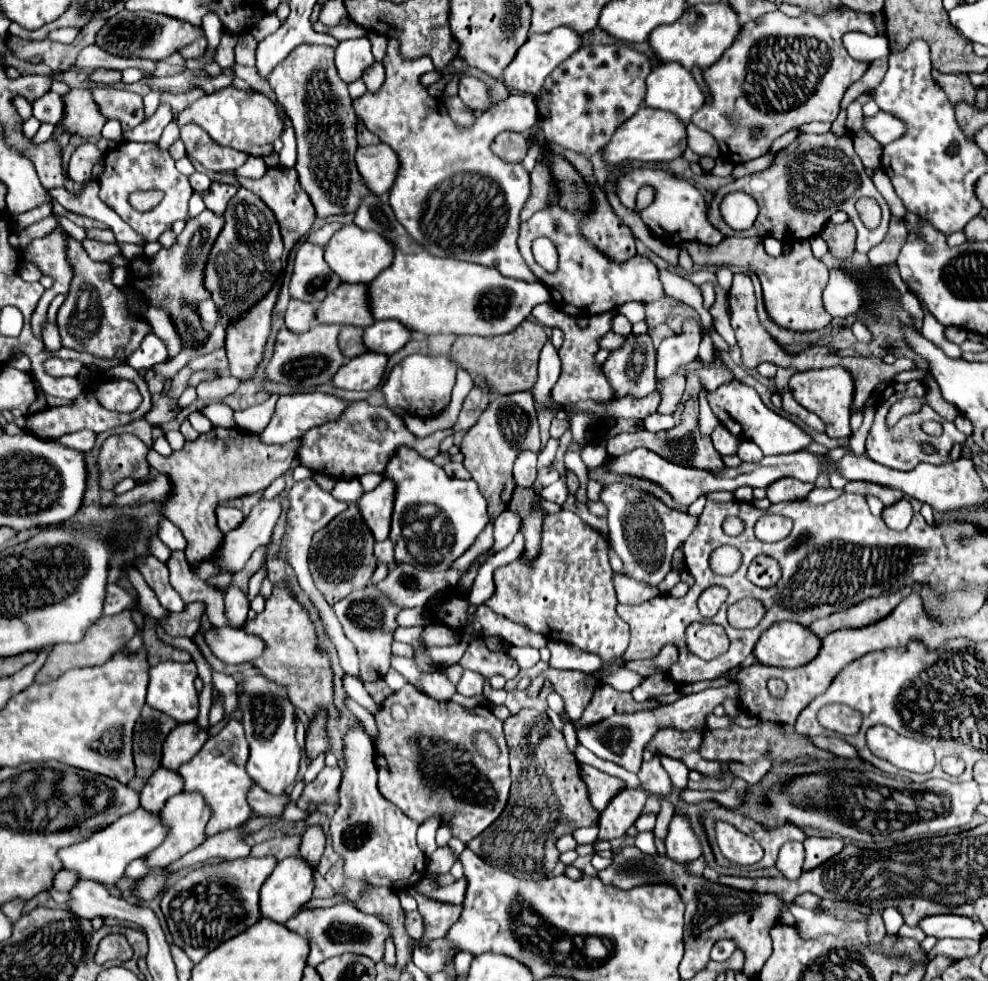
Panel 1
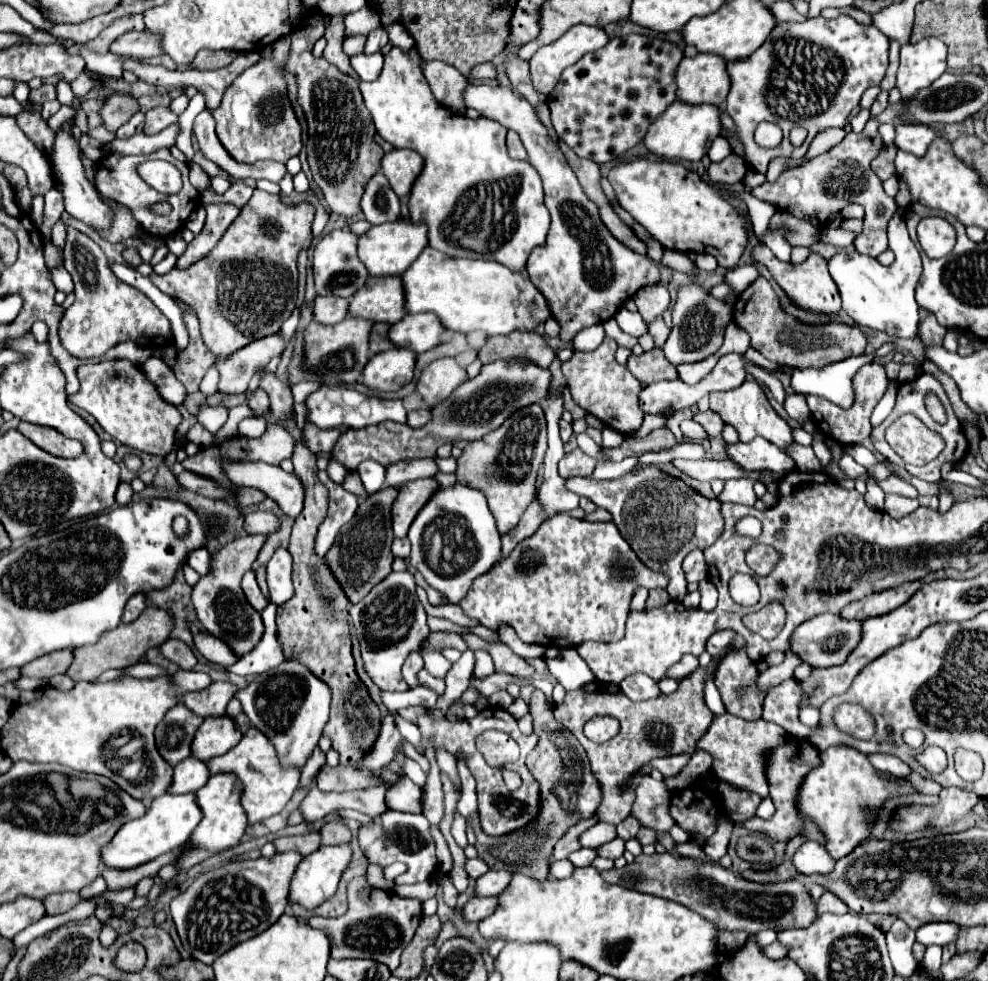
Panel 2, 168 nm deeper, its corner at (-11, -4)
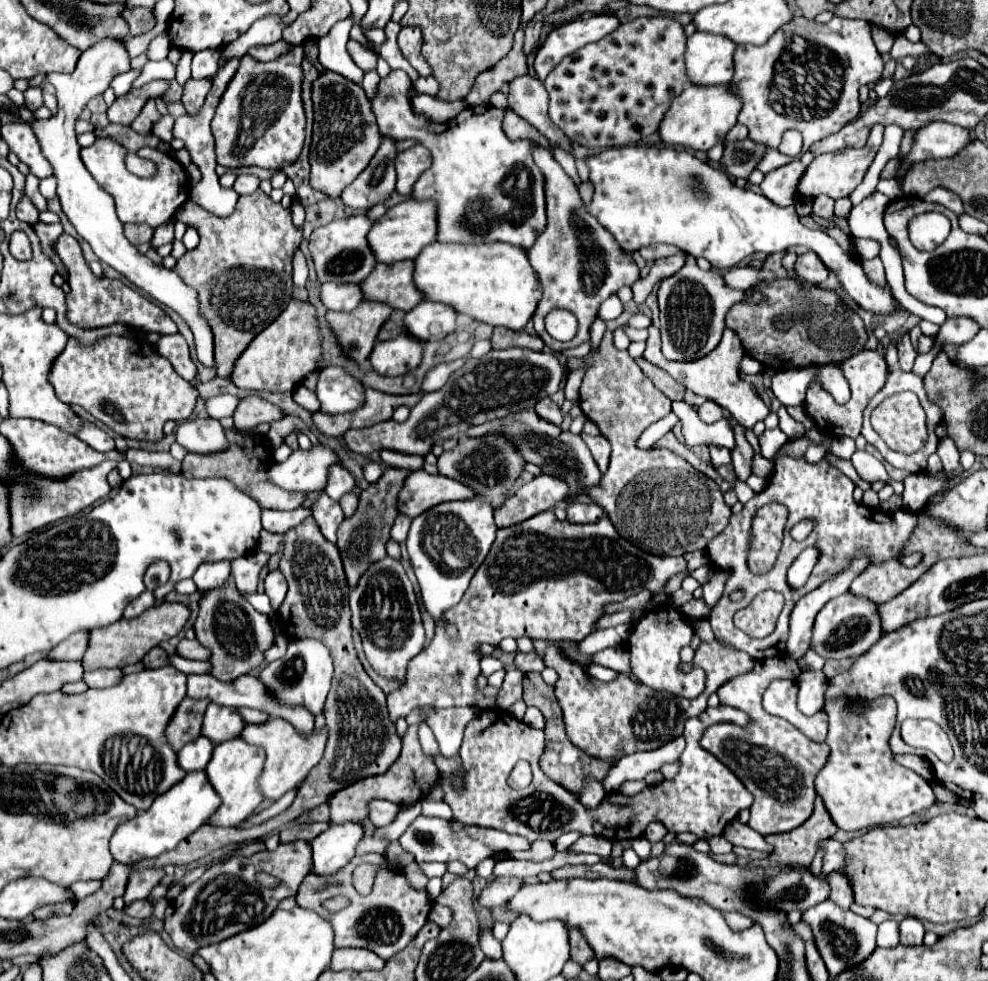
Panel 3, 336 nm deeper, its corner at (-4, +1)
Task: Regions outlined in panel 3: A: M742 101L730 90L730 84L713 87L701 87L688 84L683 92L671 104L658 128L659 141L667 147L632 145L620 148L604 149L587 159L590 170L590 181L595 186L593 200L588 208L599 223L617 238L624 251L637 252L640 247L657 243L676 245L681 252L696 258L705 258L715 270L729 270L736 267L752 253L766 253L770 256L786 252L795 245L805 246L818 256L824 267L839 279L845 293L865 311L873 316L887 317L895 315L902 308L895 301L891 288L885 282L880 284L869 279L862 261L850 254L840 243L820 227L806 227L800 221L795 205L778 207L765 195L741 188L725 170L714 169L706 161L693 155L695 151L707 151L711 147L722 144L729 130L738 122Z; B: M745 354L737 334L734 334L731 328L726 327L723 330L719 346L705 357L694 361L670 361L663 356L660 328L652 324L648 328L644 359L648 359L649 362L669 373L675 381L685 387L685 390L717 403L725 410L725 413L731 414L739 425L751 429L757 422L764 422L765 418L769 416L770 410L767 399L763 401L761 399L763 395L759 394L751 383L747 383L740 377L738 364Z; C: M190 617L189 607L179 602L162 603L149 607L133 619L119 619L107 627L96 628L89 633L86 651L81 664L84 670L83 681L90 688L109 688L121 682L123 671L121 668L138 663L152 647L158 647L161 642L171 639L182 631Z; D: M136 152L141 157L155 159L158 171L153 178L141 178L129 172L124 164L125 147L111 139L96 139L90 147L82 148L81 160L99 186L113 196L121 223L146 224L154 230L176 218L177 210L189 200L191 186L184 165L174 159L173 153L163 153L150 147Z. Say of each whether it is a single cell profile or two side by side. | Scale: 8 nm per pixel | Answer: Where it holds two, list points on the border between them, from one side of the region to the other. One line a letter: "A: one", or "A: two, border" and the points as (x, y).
A: two, border (667, 146), (683, 147), (692, 152)
B: one
C: two, border (120, 668), (102, 667), (84, 672)
D: one

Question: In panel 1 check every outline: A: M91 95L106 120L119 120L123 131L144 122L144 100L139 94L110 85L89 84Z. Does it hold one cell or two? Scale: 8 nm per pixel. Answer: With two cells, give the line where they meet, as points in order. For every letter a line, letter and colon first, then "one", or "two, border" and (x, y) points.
A: one

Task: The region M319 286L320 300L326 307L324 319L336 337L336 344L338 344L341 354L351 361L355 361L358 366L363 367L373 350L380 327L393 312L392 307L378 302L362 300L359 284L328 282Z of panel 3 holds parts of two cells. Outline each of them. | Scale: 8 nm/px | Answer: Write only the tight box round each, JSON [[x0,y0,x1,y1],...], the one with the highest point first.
[[319,282,362,312],[324,301,393,367]]

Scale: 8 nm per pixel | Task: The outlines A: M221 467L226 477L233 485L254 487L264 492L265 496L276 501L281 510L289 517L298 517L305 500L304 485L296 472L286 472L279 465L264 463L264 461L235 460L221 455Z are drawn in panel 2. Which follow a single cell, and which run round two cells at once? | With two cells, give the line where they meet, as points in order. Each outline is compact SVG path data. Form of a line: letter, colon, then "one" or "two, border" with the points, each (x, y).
A: one

